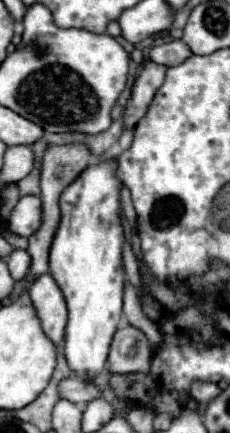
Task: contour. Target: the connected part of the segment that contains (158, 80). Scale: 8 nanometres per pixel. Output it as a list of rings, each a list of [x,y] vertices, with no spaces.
[[[145,62],[135,84],[131,90],[131,98],[125,106],[125,114],[123,114],[123,122],[125,128],[135,128],[135,124],[147,114],[155,92],[159,90],[159,86],[163,84],[165,78],[165,66],[155,64],[155,62]]]

